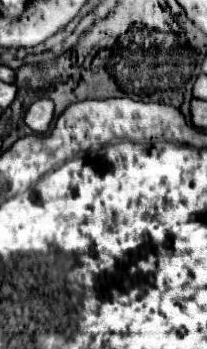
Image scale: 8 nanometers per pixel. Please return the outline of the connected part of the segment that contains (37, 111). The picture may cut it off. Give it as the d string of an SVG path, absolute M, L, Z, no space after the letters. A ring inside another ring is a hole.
M43 97L39 101L35 101L27 113L25 113L25 123L35 131L35 133L45 133L51 119L53 119L53 111L55 111L55 103L49 97Z

